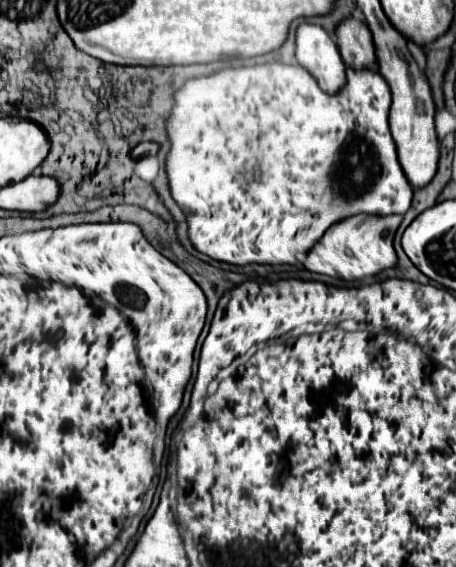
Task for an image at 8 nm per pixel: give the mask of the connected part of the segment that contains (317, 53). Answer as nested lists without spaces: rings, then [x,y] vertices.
[[[317,24],[297,28],[297,62],[317,78],[317,84],[327,94],[337,94],[347,82],[345,64],[333,38]]]

